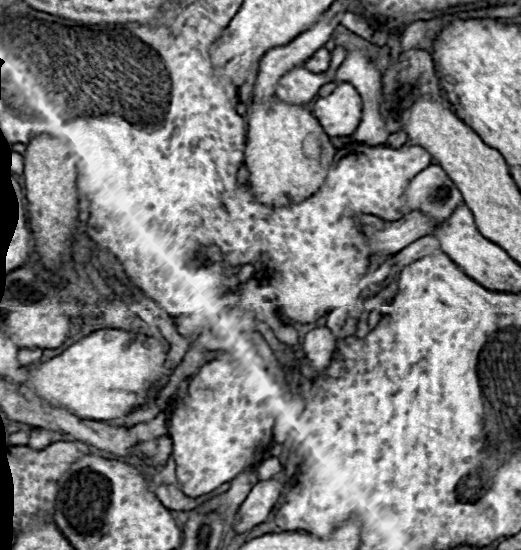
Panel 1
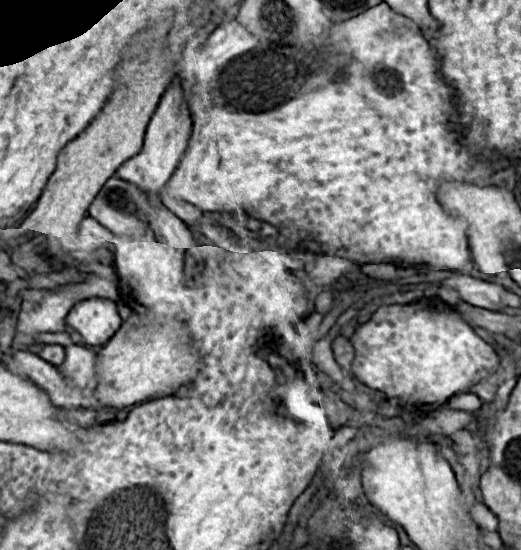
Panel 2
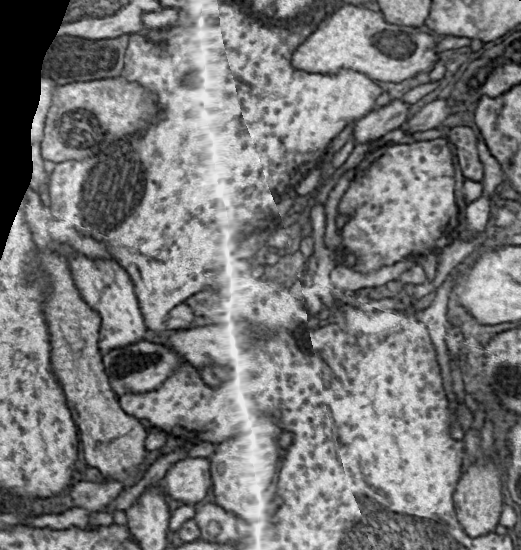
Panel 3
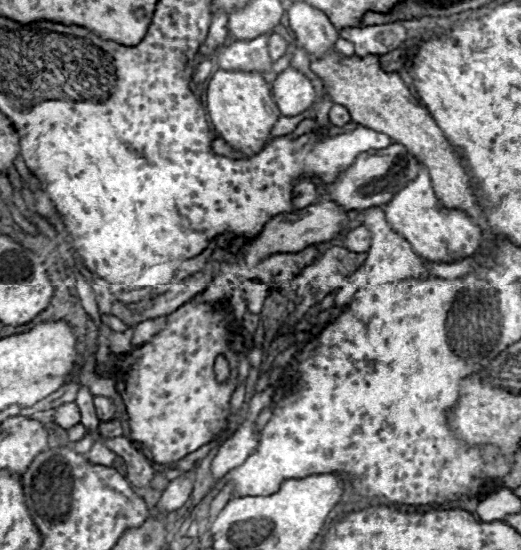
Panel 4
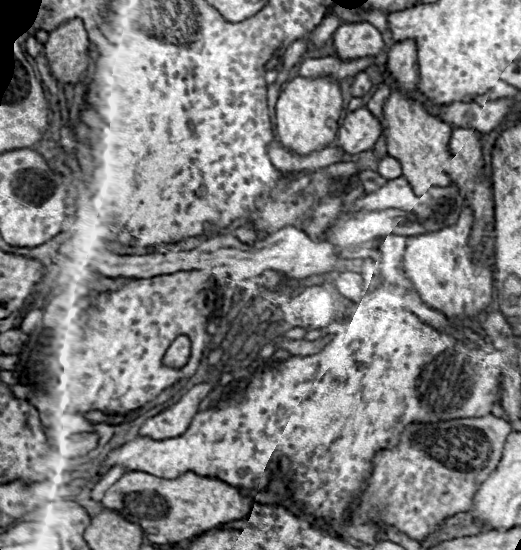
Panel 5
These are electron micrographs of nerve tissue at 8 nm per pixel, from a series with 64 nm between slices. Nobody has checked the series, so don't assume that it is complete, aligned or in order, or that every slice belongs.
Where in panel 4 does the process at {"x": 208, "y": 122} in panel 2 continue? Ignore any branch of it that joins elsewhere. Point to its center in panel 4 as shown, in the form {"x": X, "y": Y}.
{"x": 391, "y": 256}

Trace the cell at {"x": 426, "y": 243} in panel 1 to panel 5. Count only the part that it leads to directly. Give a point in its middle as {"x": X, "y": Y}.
{"x": 349, "y": 284}

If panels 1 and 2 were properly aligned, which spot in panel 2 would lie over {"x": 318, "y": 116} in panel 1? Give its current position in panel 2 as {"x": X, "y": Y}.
{"x": 106, "y": 339}

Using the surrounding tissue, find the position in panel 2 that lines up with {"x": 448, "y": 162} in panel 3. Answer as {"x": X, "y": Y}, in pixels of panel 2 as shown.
{"x": 477, "y": 366}

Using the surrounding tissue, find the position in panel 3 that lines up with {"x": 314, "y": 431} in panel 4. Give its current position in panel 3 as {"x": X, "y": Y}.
{"x": 289, "y": 115}

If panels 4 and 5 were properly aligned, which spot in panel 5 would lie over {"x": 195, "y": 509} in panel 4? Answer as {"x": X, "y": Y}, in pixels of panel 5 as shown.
{"x": 94, "y": 464}

